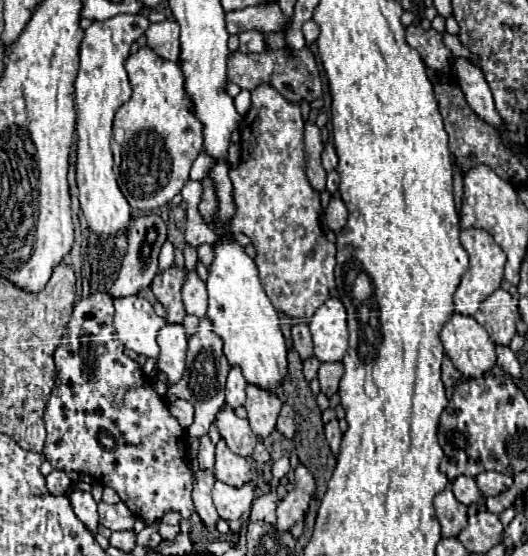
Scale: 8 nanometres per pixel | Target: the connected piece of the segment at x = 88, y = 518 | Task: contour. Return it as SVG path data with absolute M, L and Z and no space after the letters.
M74 491L70 495L70 503L72 503L72 509L74 509L76 517L96 535L98 527L102 523L100 523L98 511L96 511L96 501L92 499L92 495L86 493L86 491Z

